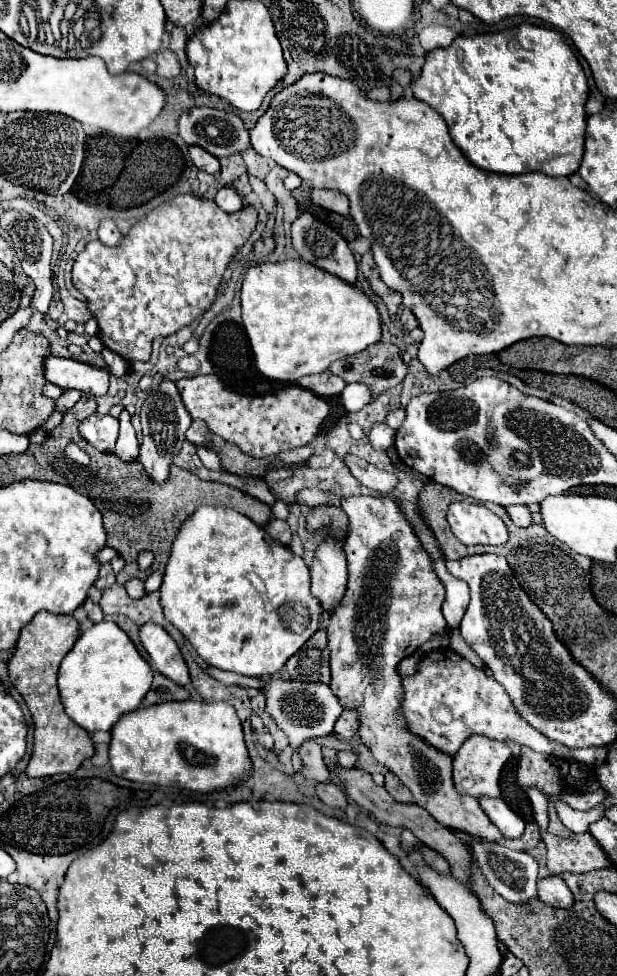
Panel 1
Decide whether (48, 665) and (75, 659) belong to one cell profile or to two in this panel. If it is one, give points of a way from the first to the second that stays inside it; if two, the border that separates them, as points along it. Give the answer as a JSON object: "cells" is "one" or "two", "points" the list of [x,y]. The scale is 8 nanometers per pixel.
{"cells":"two","points":[[81,630],[76,643],[60,664],[57,675],[57,687],[66,714],[80,728],[83,728],[91,735]]}

